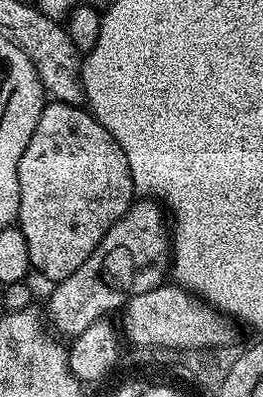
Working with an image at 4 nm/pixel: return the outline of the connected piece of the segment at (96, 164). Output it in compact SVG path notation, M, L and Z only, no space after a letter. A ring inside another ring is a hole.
M50 102L42 109L40 122L36 122L36 130L32 130L32 138L20 158L18 177L20 178L20 206L16 226L24 234L24 242L28 242L31 269L35 273L39 272L40 275L47 276L50 282L68 278L68 274L76 274L76 270L80 270L80 266L88 262L88 254L92 254L92 250L100 246L104 234L108 234L110 227L129 210L136 199L132 174L128 170L128 158L124 158L124 150L120 150L120 142L116 142L116 138L112 138L112 134L108 134L108 130L104 130L104 126L100 126L100 122L90 115L85 107L76 104Z

